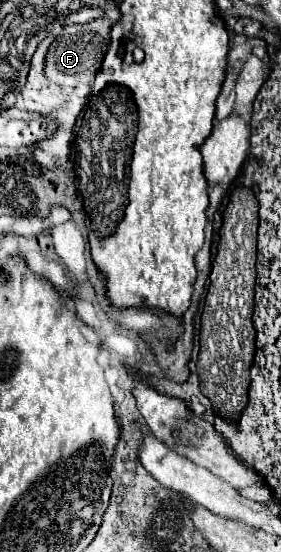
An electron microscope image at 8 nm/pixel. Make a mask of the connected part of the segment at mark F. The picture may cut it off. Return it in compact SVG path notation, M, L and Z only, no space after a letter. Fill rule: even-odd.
M99 17L99 19L93 19L89 23L83 23L83 25L67 25L63 27L61 35L55 37L55 41L51 43L47 55L45 55L45 77L47 81L55 83L55 85L79 85L79 83L85 83L85 85L91 85L101 63L103 63L103 57L107 53L107 47L109 47L109 31L111 31L111 21L107 17Z

